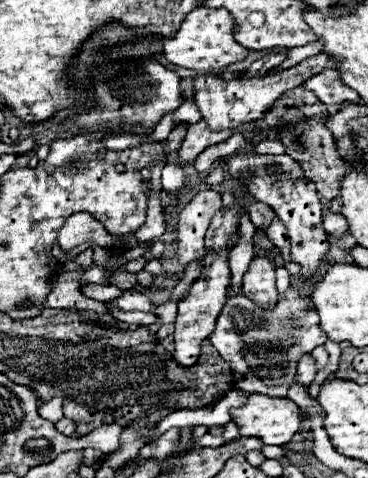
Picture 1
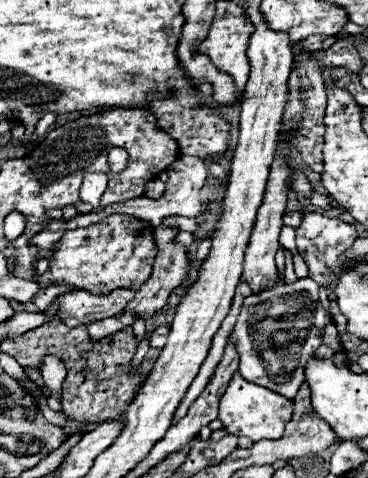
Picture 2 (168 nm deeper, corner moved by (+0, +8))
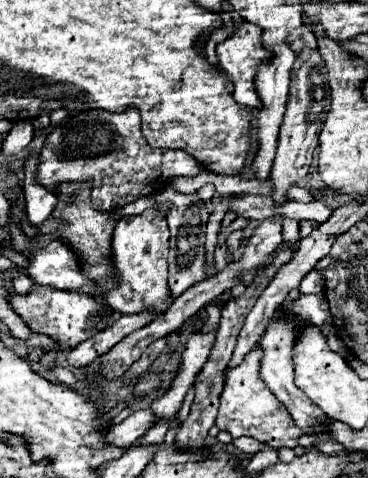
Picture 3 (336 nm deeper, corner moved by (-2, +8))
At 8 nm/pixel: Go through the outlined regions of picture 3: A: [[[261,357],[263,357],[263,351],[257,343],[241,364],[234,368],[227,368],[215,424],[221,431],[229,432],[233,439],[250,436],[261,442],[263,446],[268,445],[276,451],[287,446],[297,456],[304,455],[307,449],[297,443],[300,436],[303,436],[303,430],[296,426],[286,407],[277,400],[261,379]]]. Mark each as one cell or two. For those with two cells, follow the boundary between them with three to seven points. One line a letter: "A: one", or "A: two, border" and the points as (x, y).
A: one

